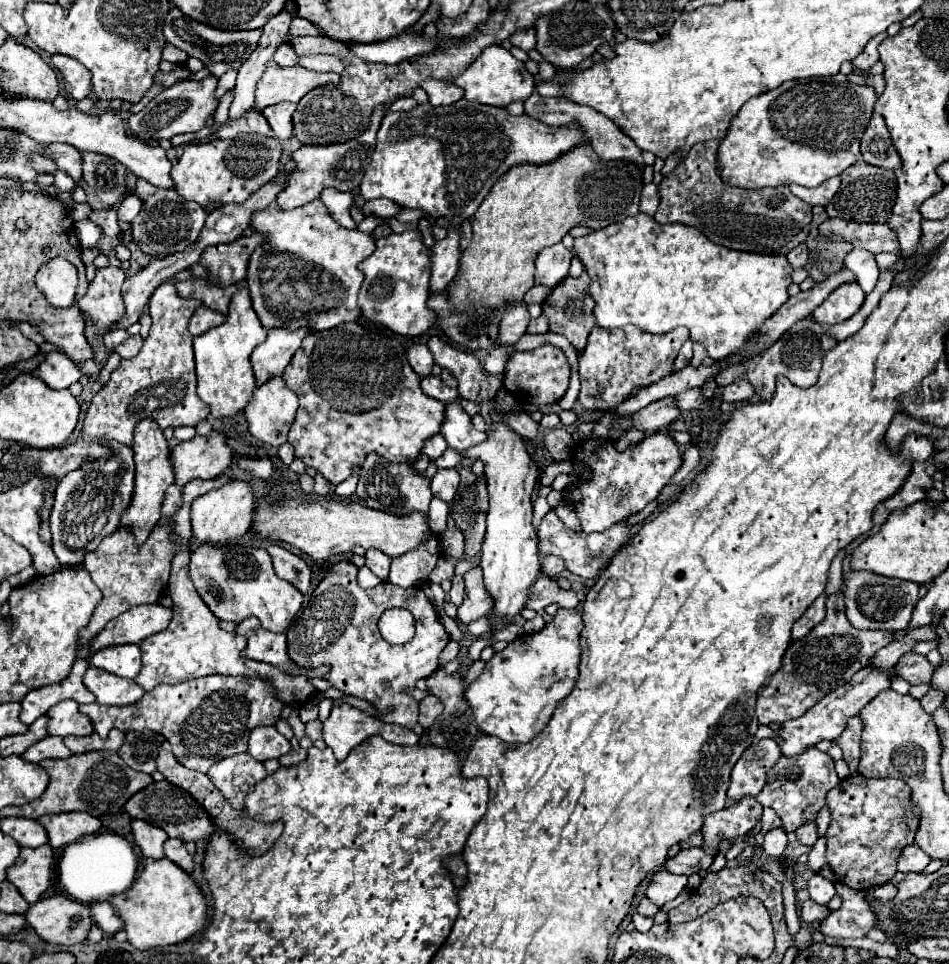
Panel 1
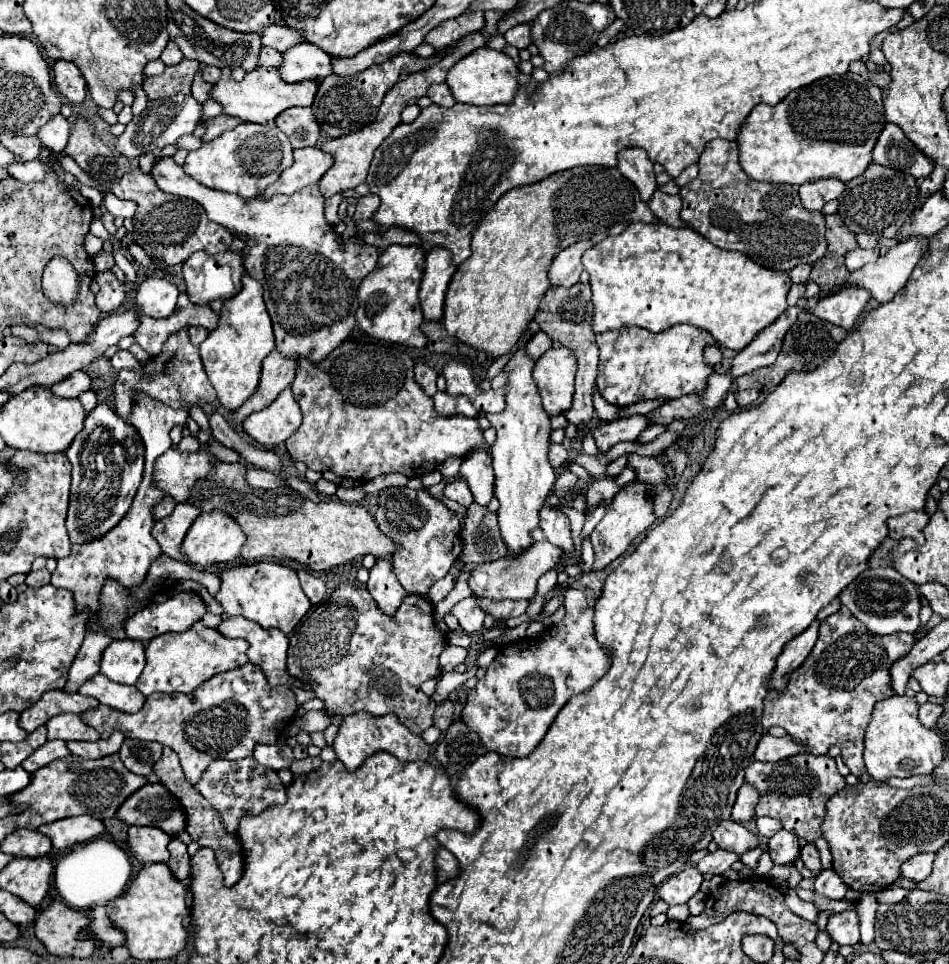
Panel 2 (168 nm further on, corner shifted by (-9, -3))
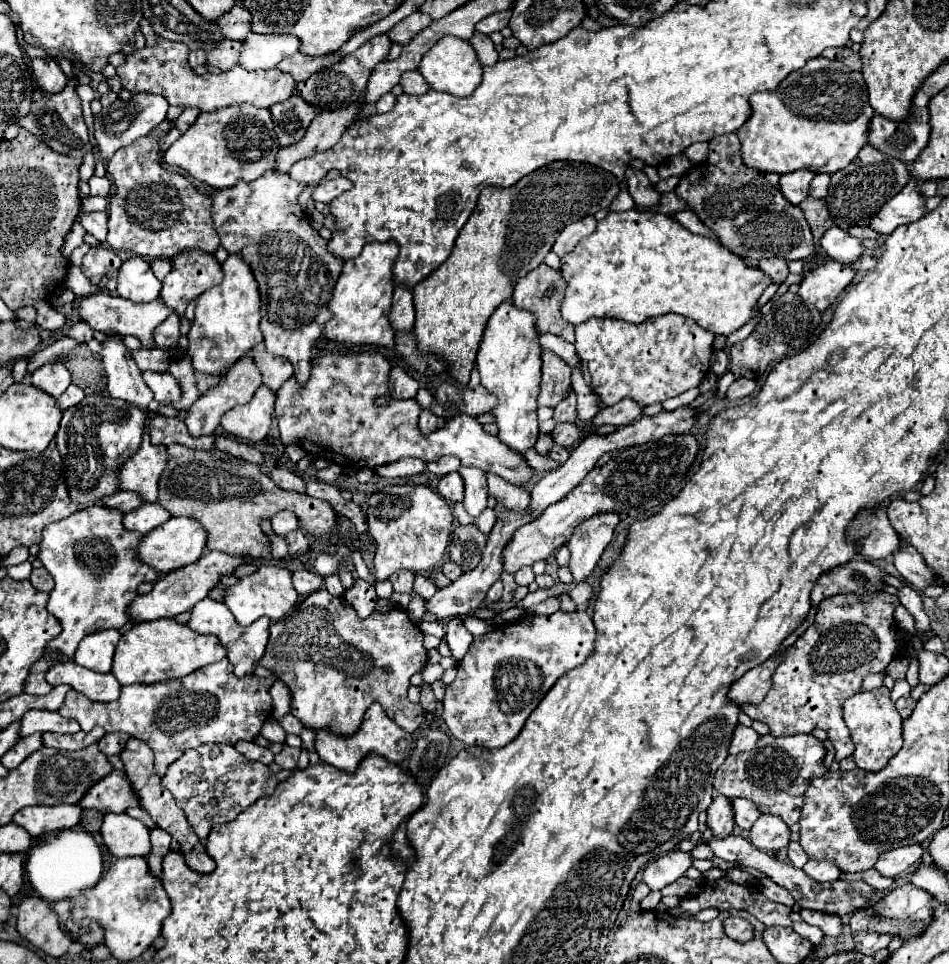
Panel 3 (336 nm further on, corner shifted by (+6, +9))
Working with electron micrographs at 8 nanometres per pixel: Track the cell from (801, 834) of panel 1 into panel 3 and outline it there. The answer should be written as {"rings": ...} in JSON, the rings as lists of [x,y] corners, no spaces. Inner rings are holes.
{"rings":[[[791,841],[787,845],[787,851],[789,851],[789,861],[795,865],[795,867],[803,867],[807,863],[807,853],[803,851],[803,847],[797,843],[797,841]]]}

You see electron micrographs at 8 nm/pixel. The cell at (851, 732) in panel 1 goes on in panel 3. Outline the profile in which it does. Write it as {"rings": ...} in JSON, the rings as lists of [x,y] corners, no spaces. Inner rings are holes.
{"rings":[[[853,593],[827,597],[815,615],[815,623],[795,641],[795,645],[787,649],[785,661],[773,673],[773,685],[765,695],[765,699],[757,705],[745,703],[743,713],[747,713],[751,719],[757,719],[769,725],[771,735],[775,737],[811,733],[815,727],[819,727],[827,731],[829,741],[837,751],[835,761],[843,761],[845,757],[851,757],[853,743],[851,743],[849,729],[843,721],[843,703],[861,691],[863,679],[869,673],[885,671],[891,659],[897,655],[897,625],[893,619],[893,611],[897,605],[899,605],[899,599],[889,593],[867,595],[861,599]]]}

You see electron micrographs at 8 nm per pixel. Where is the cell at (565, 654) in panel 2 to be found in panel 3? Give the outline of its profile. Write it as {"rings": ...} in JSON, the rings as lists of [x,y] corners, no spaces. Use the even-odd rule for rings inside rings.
{"rings":[[[557,611],[553,615],[525,615],[517,623],[501,625],[473,639],[443,699],[441,717],[453,737],[485,749],[511,743],[553,683],[589,659],[595,637],[595,625],[585,611]]]}

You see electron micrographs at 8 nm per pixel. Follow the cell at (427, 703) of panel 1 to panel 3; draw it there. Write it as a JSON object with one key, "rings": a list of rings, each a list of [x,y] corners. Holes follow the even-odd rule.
{"rings":[[[427,683],[421,685],[421,705],[423,705],[425,711],[435,711],[435,707],[437,707],[433,689],[431,689],[431,685],[427,685]]]}

